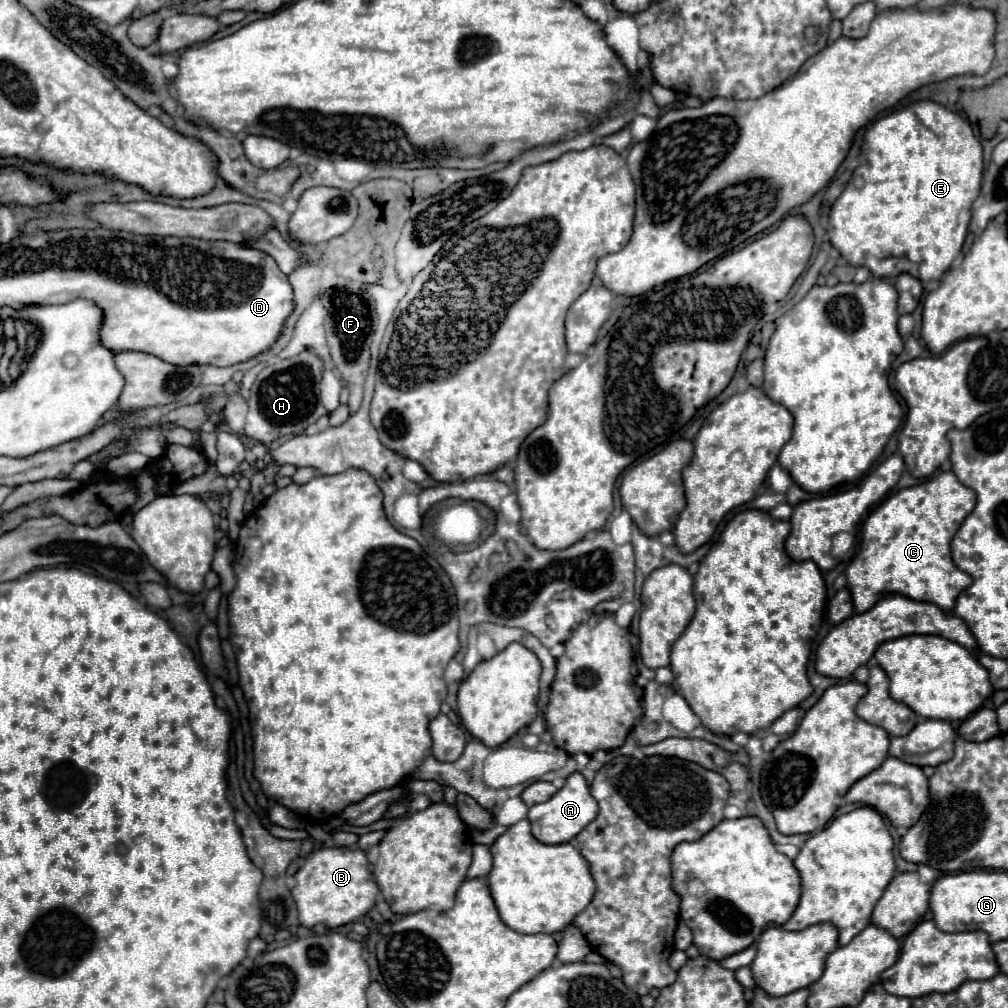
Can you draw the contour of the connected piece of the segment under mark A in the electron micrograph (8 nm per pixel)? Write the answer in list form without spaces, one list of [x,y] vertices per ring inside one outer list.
[[[574,772],[566,778],[564,788],[560,788],[550,800],[534,804],[528,812],[528,820],[532,824],[532,834],[542,844],[564,844],[570,842],[576,834],[580,834],[598,814],[598,804],[590,796],[588,784],[580,772]]]

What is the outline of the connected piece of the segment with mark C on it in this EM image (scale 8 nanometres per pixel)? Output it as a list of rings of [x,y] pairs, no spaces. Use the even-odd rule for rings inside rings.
[[[942,472],[918,486],[904,488],[892,496],[888,496],[884,502],[880,502],[869,516],[864,520],[862,526],[862,544],[860,552],[854,556],[850,566],[846,568],[846,580],[848,580],[848,590],[854,600],[856,612],[866,612],[870,610],[882,596],[886,594],[902,594],[912,600],[920,602],[932,602],[936,604],[942,612],[952,612],[954,602],[958,594],[970,586],[972,578],[970,574],[958,570],[952,562],[950,556],[950,542],[966,516],[974,510],[976,504],[976,494],[966,488],[964,484],[958,482],[954,472]]]

